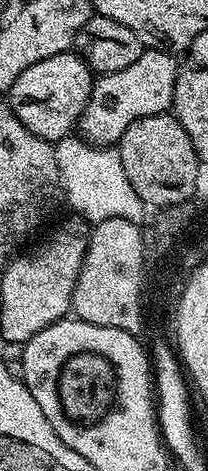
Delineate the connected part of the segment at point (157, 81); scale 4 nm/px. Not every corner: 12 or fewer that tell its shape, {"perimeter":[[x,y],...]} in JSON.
{"perimeter":[[144,50],[100,75],[77,125],[115,146],[137,118],[175,103],[181,64]]}

